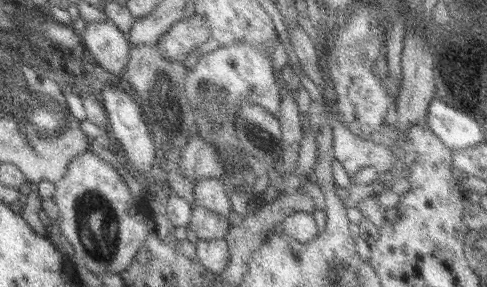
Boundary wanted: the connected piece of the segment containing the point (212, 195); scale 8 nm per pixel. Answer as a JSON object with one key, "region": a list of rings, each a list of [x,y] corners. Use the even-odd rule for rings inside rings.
{"region":[[[202,179],[193,186],[193,206],[223,216],[232,225],[237,219],[226,196],[226,184],[219,179]]]}

